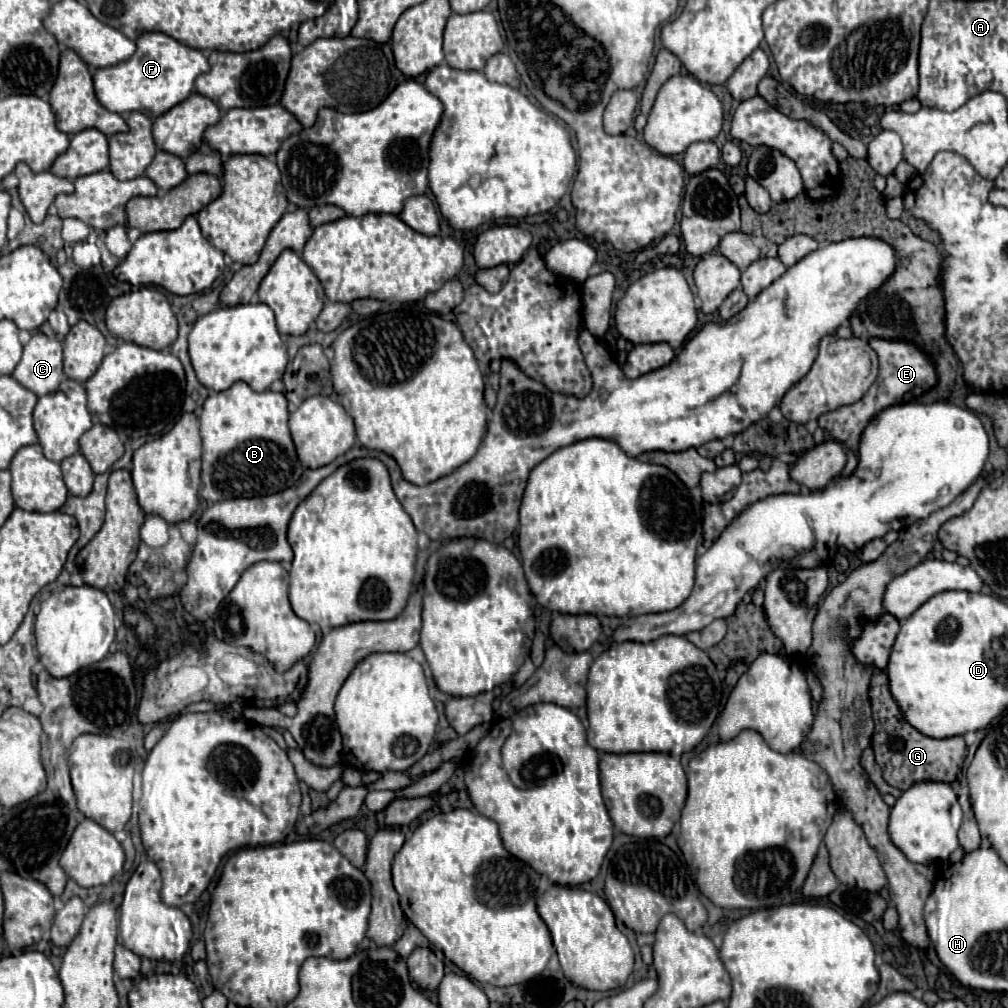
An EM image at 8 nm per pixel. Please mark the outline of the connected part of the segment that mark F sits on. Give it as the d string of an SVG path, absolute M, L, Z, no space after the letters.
M145 32L137 38L137 50L127 62L99 68L93 74L95 94L111 112L127 114L137 110L157 118L173 106L185 102L195 90L195 78L209 72L209 68L209 60L201 50L189 48L163 32Z

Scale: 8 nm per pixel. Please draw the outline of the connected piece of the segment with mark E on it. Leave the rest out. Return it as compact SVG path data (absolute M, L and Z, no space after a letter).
M881 338L869 340L869 346L879 356L879 376L877 376L877 380L871 384L871 388L867 390L867 394L859 402L849 404L849 406L841 406L841 408L837 408L833 412L827 412L819 418L819 426L823 430L827 430L835 440L845 442L845 446L851 448L853 452L857 452L861 432L865 430L867 422L875 414L879 414L887 406L903 404L903 402L911 402L911 400L919 398L923 392L933 388L935 382L937 382L933 364L915 346L905 344L905 342L887 342L887 340L881 340Z

